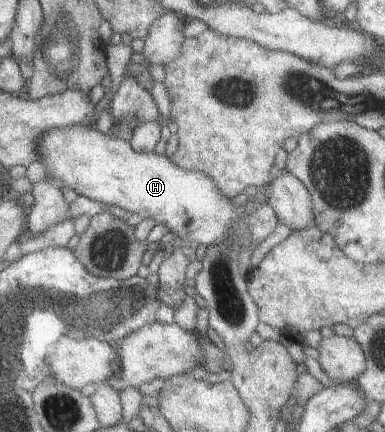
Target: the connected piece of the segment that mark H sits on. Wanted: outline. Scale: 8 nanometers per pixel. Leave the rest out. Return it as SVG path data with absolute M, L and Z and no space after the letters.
M95 124L46 130L37 139L36 160L46 168L48 181L60 189L68 187L79 196L121 207L142 218L155 219L157 224L166 224L176 237L182 237L182 245L207 247L212 242L225 240L227 231L234 230L241 235L242 252L250 243L256 243L257 247L279 224L269 204L260 206L250 215L242 212L240 223L240 207L234 207L231 199L222 195L211 177L184 170L165 154L134 151L129 141L99 132Z

